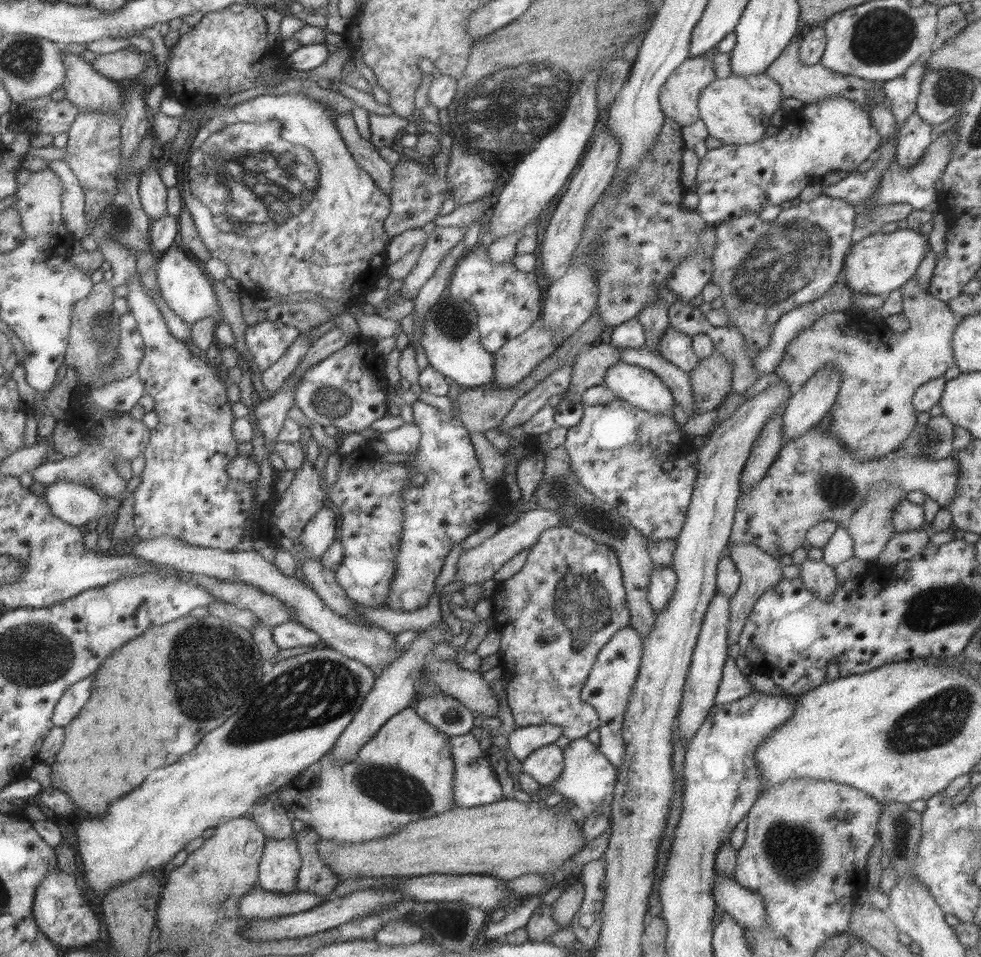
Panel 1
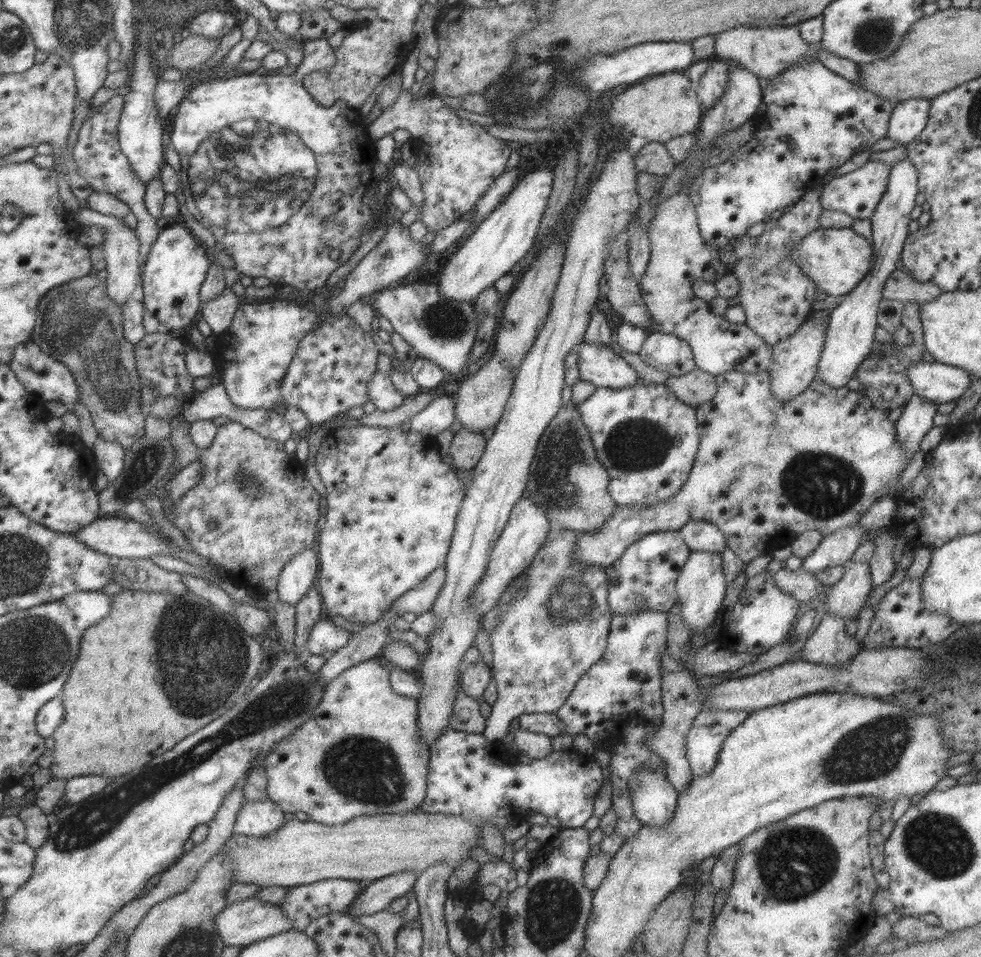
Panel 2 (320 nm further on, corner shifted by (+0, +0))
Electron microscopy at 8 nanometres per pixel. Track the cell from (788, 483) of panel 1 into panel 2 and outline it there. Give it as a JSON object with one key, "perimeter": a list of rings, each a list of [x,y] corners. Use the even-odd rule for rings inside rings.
{"perimeter":[[[725,372],[714,377],[717,382],[717,392],[711,400],[703,402],[696,407],[697,427],[700,433],[699,444],[685,482],[679,488],[677,494],[673,494],[671,498],[654,504],[639,508],[635,506],[619,506],[612,510],[609,518],[606,518],[598,529],[583,531],[577,533],[576,541],[574,542],[574,560],[582,562],[582,564],[592,564],[599,568],[609,567],[611,562],[621,556],[621,553],[636,540],[639,540],[643,535],[661,531],[678,531],[685,522],[689,519],[707,520],[714,524],[725,537],[726,545],[745,563],[749,563],[753,558],[757,558],[761,553],[770,553],[774,549],[781,546],[787,546],[798,534],[806,530],[818,530],[822,536],[827,536],[836,530],[845,528],[846,526],[854,526],[859,518],[866,512],[869,505],[878,500],[886,501],[889,497],[889,486],[893,479],[899,478],[899,474],[904,470],[909,463],[914,452],[904,450],[896,441],[895,428],[889,422],[889,409],[877,409],[872,407],[867,396],[861,393],[848,390],[846,386],[839,388],[829,388],[825,386],[825,382],[815,378],[803,393],[797,394],[795,398],[787,400],[787,402],[779,402],[771,396],[769,390],[769,373],[741,373]]]}

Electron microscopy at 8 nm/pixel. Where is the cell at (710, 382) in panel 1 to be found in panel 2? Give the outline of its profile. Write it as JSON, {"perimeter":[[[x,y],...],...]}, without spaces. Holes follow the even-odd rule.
{"perimeter":[[[697,368],[683,376],[669,376],[664,386],[669,388],[680,402],[692,407],[711,400],[717,392],[717,382],[712,374]]]}

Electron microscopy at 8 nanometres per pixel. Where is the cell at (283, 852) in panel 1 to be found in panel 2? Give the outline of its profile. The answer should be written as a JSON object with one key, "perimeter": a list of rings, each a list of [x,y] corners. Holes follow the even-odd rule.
{"perimeter":[[[269,797],[254,801],[244,799],[244,803],[235,817],[232,834],[263,838],[263,836],[275,832],[285,822],[283,813]]]}

